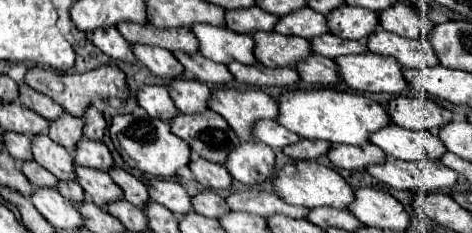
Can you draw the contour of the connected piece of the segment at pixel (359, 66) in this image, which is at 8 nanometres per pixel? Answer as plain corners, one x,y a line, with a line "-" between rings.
349,55
335,59
343,81
353,91
373,91
373,93
407,93
411,85
403,77
403,67
395,57
381,55

